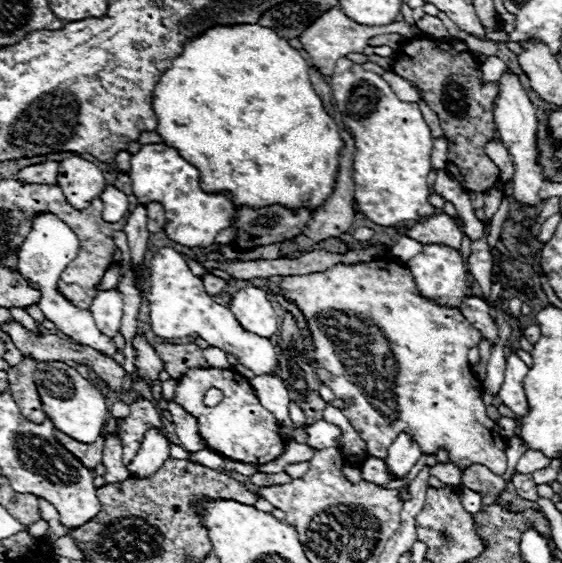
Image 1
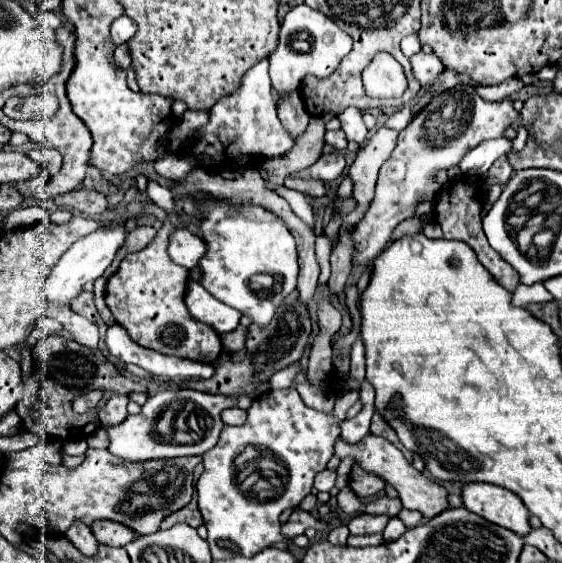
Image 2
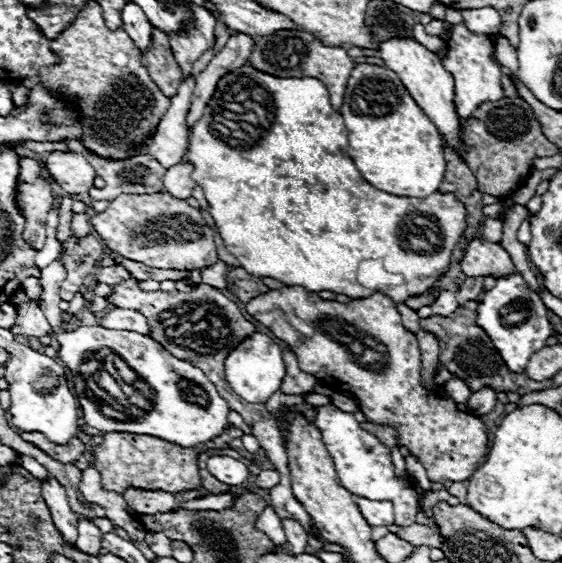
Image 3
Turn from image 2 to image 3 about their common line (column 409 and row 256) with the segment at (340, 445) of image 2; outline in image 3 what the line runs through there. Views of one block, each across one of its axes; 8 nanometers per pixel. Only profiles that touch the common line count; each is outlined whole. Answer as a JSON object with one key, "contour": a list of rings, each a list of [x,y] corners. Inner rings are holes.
{"contour":[[[474,238],[468,244],[464,244],[464,254],[462,254],[462,260],[460,260],[460,268],[466,276],[490,276],[490,274],[494,274],[496,278],[500,278],[500,276],[506,276],[508,272],[516,272],[508,252],[500,244],[494,244],[494,242],[482,240],[482,238]]]}

